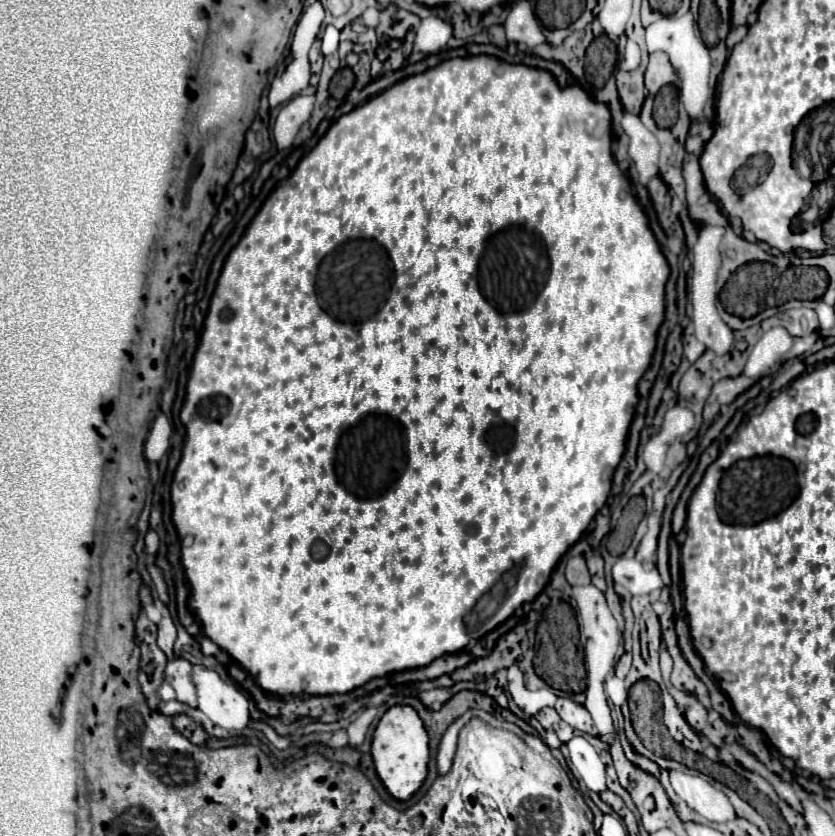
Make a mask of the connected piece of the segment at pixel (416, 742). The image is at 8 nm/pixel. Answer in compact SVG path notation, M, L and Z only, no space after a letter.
M396 705L384 713L374 731L372 759L380 781L394 799L406 801L420 789L428 775L428 733L412 707Z

